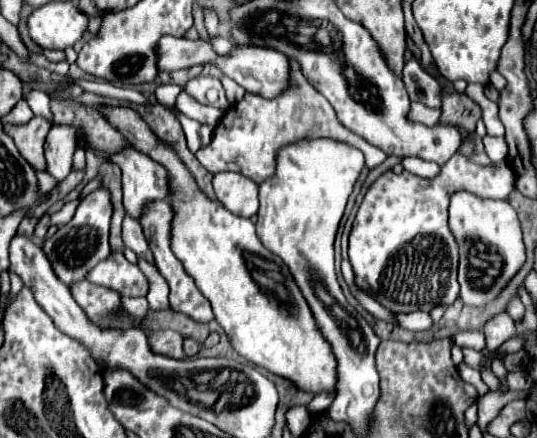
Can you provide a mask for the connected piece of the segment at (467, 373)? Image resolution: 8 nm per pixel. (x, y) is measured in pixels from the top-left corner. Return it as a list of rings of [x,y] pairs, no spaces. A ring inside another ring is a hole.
[[[460,364],[458,370],[460,370],[460,376],[462,376],[466,382],[470,382],[470,384],[478,390],[480,396],[486,396],[486,392],[490,392],[490,388],[484,384],[484,380],[482,380],[482,376],[480,376],[478,370],[474,370],[474,368],[466,366],[466,364]]]

